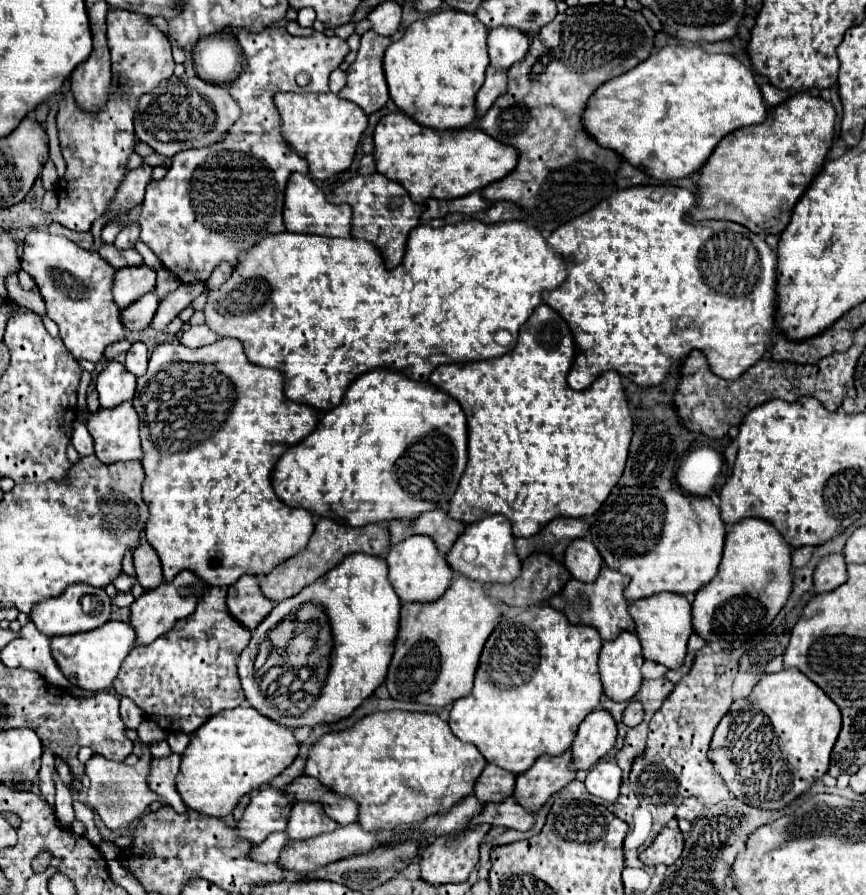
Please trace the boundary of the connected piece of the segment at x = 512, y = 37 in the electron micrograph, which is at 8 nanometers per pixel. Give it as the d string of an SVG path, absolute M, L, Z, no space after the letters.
M495 27L489 33L489 57L495 69L507 71L511 65L523 61L529 51L529 39L525 33L513 27Z

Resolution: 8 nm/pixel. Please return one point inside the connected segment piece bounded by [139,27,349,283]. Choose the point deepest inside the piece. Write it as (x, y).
(214, 203)

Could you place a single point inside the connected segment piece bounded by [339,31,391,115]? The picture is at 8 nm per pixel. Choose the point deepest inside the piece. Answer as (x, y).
(366, 87)

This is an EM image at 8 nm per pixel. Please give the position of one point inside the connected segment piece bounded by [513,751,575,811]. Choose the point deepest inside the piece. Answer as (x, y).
(548, 775)

